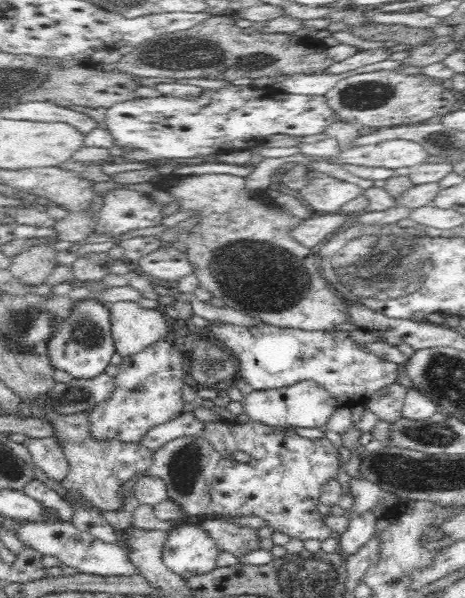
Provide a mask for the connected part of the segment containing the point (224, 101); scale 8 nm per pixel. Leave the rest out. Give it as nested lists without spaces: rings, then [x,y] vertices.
[[[229,86],[223,90],[205,90],[205,94],[201,94],[197,100],[183,100],[171,96],[129,99],[111,106],[103,120],[106,123],[105,129],[114,138],[114,144],[121,146],[125,152],[141,152],[125,154],[127,160],[135,162],[157,158],[181,160],[193,156],[207,156],[227,151],[225,148],[247,150],[261,144],[271,134],[313,136],[323,133],[327,126],[336,121],[331,108],[328,108],[325,96],[279,92],[279,96],[263,98],[267,94],[271,96],[273,90],[272,87]]]

